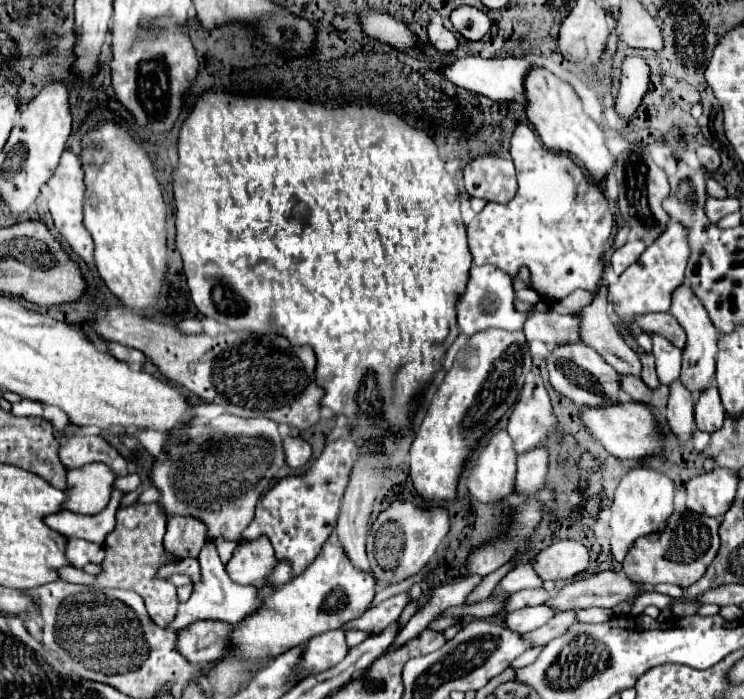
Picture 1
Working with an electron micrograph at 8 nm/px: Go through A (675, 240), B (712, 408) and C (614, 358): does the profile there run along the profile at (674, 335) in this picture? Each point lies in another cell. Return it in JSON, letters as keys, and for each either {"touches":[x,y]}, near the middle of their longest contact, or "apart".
{"A":{"touches":[645,313]},"B":"apart","C":"apart"}

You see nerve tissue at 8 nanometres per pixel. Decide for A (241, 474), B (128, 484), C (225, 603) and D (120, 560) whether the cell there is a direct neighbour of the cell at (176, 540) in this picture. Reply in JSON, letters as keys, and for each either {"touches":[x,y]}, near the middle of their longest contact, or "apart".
{"A":{"touches":[195,519]},"B":"apart","C":{"touches":[201,550]},"D":{"touches":[162,542]}}

